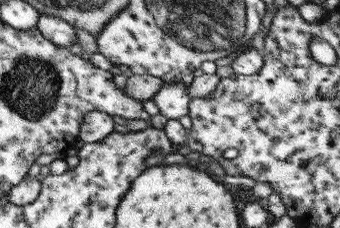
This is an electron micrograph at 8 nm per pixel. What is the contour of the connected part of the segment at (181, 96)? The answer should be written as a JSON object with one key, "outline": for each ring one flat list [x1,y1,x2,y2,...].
{"outline":[[182,81,176,83,163,83,151,96,151,100,158,108,158,116,164,120,177,120,188,112,190,101,187,87]]}

